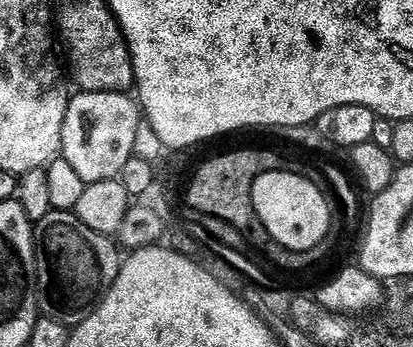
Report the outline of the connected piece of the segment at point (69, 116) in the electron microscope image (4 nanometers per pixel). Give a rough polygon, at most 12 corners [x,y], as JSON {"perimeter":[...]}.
{"perimeter":[[75,92],[61,160],[86,185],[135,157],[139,102]]}

